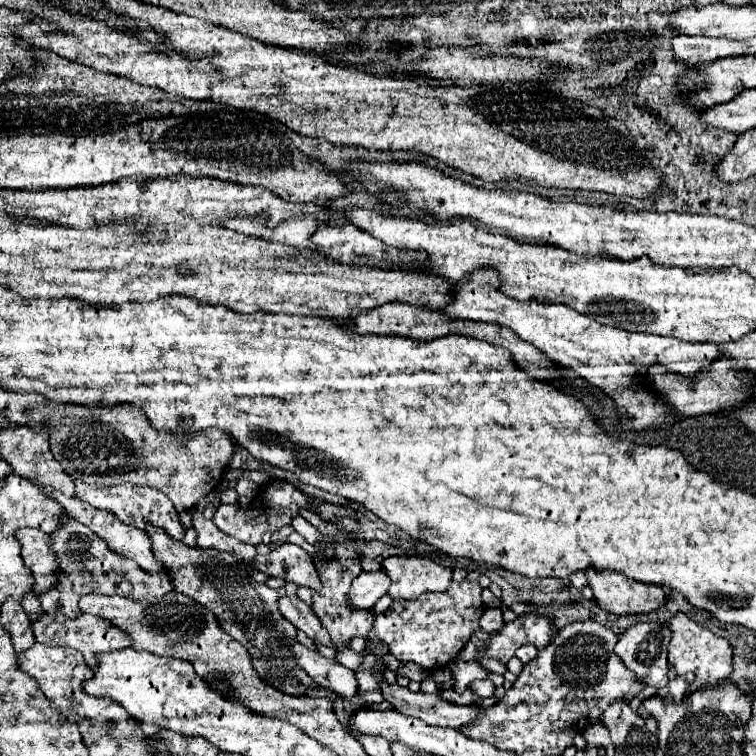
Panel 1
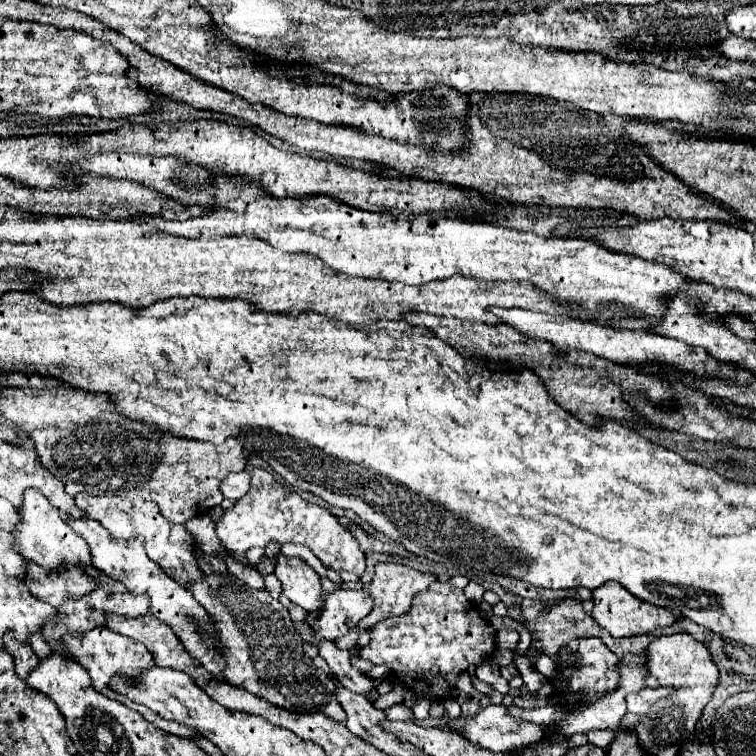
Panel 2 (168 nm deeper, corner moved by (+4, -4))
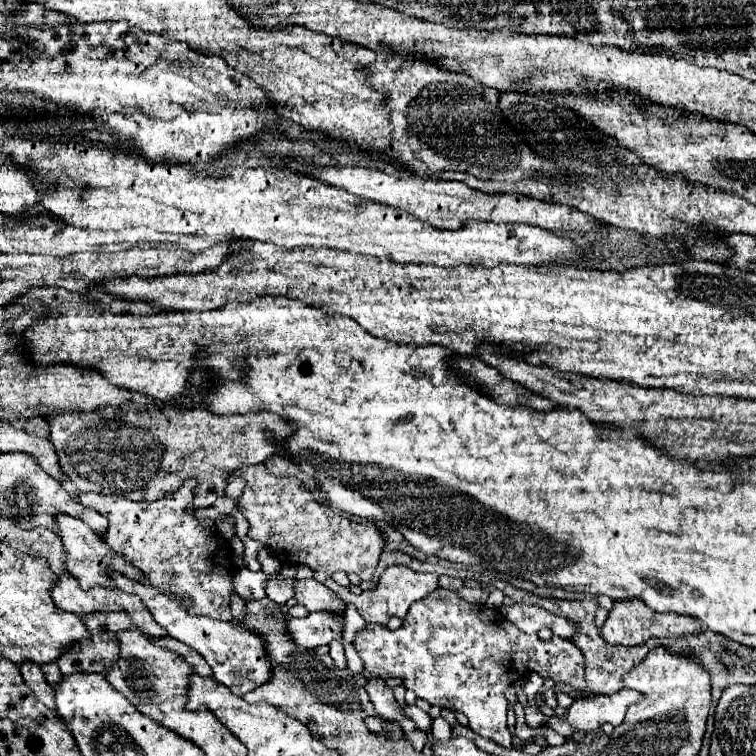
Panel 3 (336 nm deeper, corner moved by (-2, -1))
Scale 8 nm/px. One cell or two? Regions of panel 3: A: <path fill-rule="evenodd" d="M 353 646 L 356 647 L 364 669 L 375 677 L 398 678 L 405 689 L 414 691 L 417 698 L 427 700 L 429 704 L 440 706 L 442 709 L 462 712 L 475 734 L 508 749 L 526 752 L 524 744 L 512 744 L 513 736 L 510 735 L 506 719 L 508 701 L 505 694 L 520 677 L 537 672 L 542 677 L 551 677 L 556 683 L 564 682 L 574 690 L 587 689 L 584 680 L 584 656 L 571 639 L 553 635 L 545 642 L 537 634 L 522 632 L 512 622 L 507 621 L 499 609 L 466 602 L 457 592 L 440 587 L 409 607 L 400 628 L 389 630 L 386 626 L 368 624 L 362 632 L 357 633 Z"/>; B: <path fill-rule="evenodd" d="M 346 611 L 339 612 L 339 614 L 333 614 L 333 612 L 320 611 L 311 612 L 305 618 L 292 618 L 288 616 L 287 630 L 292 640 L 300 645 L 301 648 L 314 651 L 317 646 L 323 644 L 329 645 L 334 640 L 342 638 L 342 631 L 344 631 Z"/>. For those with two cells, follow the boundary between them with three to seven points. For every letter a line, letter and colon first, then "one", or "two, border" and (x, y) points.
A: one
B: one

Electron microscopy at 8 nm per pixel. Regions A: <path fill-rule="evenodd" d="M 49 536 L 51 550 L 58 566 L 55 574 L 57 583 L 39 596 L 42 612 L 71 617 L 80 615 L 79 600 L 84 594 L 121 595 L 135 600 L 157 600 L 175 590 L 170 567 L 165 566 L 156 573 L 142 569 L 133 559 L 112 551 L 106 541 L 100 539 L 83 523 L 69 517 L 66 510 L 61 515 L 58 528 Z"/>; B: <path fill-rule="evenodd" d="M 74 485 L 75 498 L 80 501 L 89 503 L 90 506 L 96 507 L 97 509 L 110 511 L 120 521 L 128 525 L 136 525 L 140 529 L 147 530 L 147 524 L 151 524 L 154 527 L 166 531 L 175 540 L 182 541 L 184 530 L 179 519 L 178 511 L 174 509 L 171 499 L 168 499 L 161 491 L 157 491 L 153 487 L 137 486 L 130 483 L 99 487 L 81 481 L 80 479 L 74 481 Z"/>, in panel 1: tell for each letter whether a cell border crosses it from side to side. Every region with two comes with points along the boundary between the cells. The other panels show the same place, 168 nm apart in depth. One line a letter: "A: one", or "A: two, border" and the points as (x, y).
A: one
B: one

